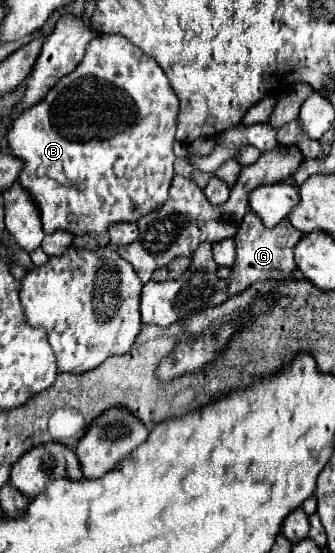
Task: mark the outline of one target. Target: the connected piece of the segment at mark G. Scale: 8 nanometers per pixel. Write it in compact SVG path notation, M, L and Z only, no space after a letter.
M247 211L243 217L243 223L235 235L235 249L237 249L237 257L235 263L231 267L231 275L229 275L229 289L216 290L215 295L209 299L206 307L216 306L225 302L231 295L237 295L241 291L245 291L247 287L251 287L257 281L267 281L267 279L275 279L275 281L285 281L291 279L291 271L293 271L293 247L299 243L299 239L303 237L303 233L299 233L289 219L283 219L277 227L267 229L263 225L263 221L253 213Z

